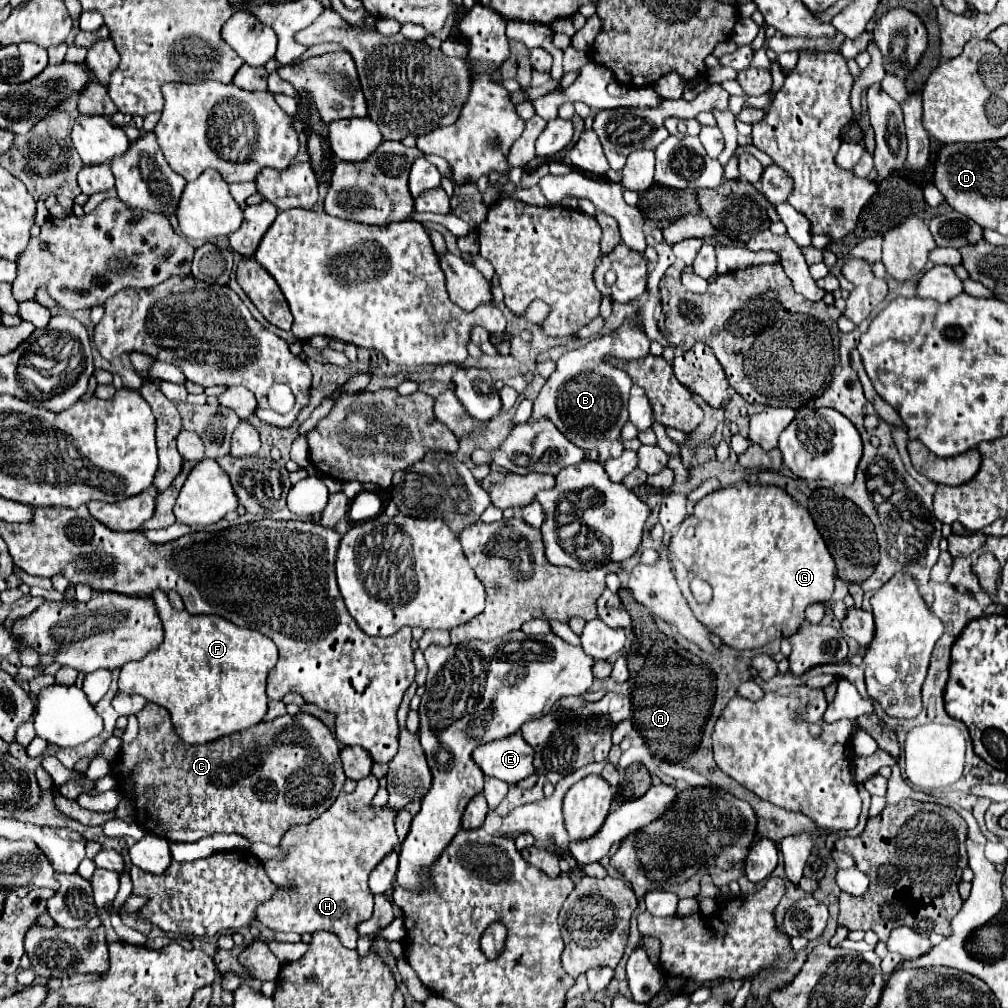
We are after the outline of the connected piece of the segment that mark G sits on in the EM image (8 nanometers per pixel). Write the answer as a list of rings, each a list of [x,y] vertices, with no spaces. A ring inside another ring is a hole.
[[[742,482],[704,496],[672,536],[668,558],[694,616],[718,634],[724,644],[736,650],[762,648],[770,640],[792,636],[804,622],[806,606],[812,602],[828,602],[834,592],[832,570],[836,574],[836,566],[824,538],[820,536],[810,512],[778,486]],[[694,578],[712,586],[714,594],[708,604],[700,604],[692,596],[690,582]]]

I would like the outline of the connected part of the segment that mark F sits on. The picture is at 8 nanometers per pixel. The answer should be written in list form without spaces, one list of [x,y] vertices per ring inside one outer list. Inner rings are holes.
[[[160,588],[154,590],[148,598],[156,604],[156,612],[162,620],[164,642],[158,648],[150,650],[144,658],[126,662],[120,668],[118,692],[140,694],[148,702],[166,708],[172,716],[176,734],[184,744],[206,744],[216,738],[260,724],[268,710],[266,676],[278,660],[276,644],[268,636],[254,632],[250,628],[240,628],[220,616],[200,616],[188,614],[186,610],[174,610],[168,602],[166,592]]]

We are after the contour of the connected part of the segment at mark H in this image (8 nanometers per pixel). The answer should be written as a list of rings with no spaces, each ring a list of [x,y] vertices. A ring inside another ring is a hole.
[[[366,776],[358,780],[358,786],[354,794],[340,794],[320,818],[312,820],[310,824],[300,824],[292,826],[284,838],[282,844],[290,848],[286,860],[276,862],[268,860],[264,862],[264,870],[270,876],[272,882],[276,882],[278,890],[276,894],[260,904],[256,908],[256,918],[270,930],[282,930],[282,932],[296,932],[296,934],[312,934],[316,930],[328,930],[338,934],[338,938],[344,942],[348,948],[356,948],[356,924],[362,920],[368,920],[372,916],[374,908],[374,896],[368,888],[368,876],[372,868],[384,858],[384,854],[396,850],[400,846],[396,830],[394,830],[394,818],[396,812],[382,806],[382,808],[372,808],[370,800],[378,792],[378,780],[376,776]]]

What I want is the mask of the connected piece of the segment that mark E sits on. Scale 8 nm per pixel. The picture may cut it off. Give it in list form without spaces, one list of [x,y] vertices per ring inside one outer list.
[[[520,732],[478,746],[472,752],[472,758],[482,768],[484,776],[492,776],[508,784],[516,784],[534,772],[534,750]]]

